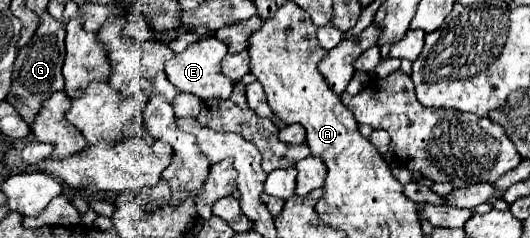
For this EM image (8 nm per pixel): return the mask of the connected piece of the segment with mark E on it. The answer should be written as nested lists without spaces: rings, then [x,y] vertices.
[[[216,37],[192,43],[186,47],[186,51],[174,55],[168,63],[166,63],[166,75],[168,81],[180,91],[180,93],[190,93],[196,95],[198,99],[206,101],[206,99],[228,99],[232,95],[234,89],[234,81],[228,79],[222,69],[220,69],[220,61],[226,55],[226,45],[222,41],[218,41]]]

